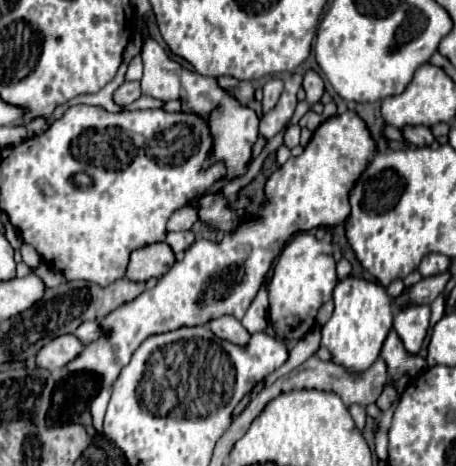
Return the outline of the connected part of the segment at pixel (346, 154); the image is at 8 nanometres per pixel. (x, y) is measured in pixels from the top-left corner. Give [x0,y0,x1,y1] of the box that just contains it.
[67,110,375,432]

